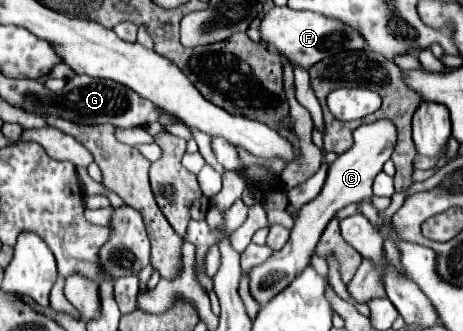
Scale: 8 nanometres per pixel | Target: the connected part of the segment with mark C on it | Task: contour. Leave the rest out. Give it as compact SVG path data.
M380 118L376 122L362 124L354 130L354 146L348 152L340 154L332 162L322 192L312 202L308 202L306 206L300 208L300 214L294 222L294 228L292 228L292 234L290 234L290 240L286 242L286 246L282 250L278 250L276 254L272 254L272 258L268 262L264 262L262 266L254 268L248 274L250 276L250 294L256 298L258 304L266 304L270 298L274 298L280 290L284 290L298 276L298 272L302 268L308 266L324 228L334 218L334 212L342 210L344 206L348 206L352 202L372 196L374 176L378 172L382 172L382 164L392 156L396 138L398 138L398 128L388 118Z

